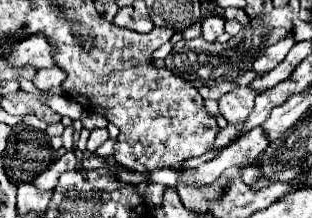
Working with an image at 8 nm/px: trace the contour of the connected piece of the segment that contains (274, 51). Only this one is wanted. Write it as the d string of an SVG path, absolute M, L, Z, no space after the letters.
M287 36L285 40L281 40L281 42L277 42L277 44L269 46L269 48L265 50L265 53L263 53L263 56L255 59L255 62L251 64L253 72L257 72L257 74L265 74L265 72L273 70L273 68L287 56L287 52L291 50L293 44L295 44L293 36Z

